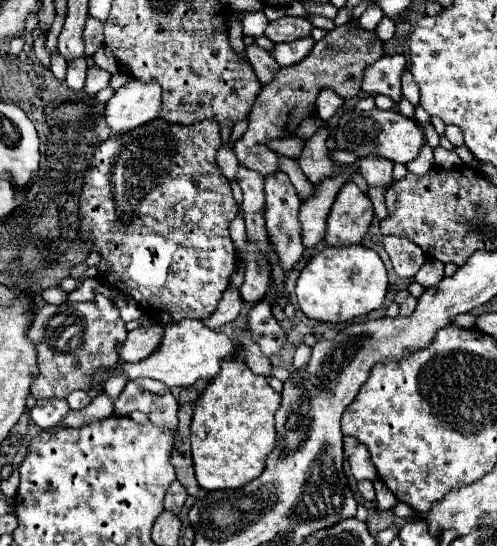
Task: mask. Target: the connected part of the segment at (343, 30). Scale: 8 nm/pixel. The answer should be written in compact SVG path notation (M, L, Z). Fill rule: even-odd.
M343 24L335 26L335 30L327 32L319 42L315 42L309 56L301 62L281 68L273 82L265 84L261 94L257 96L253 110L249 114L249 128L247 132L235 142L233 152L243 168L251 168L261 176L269 176L279 170L279 154L267 146L269 140L275 138L289 138L295 136L301 122L307 120L315 110L315 100L321 90L329 88L337 92L341 98L353 98L361 90L361 80L373 62L383 56L383 42L371 30L363 30L359 24Z

